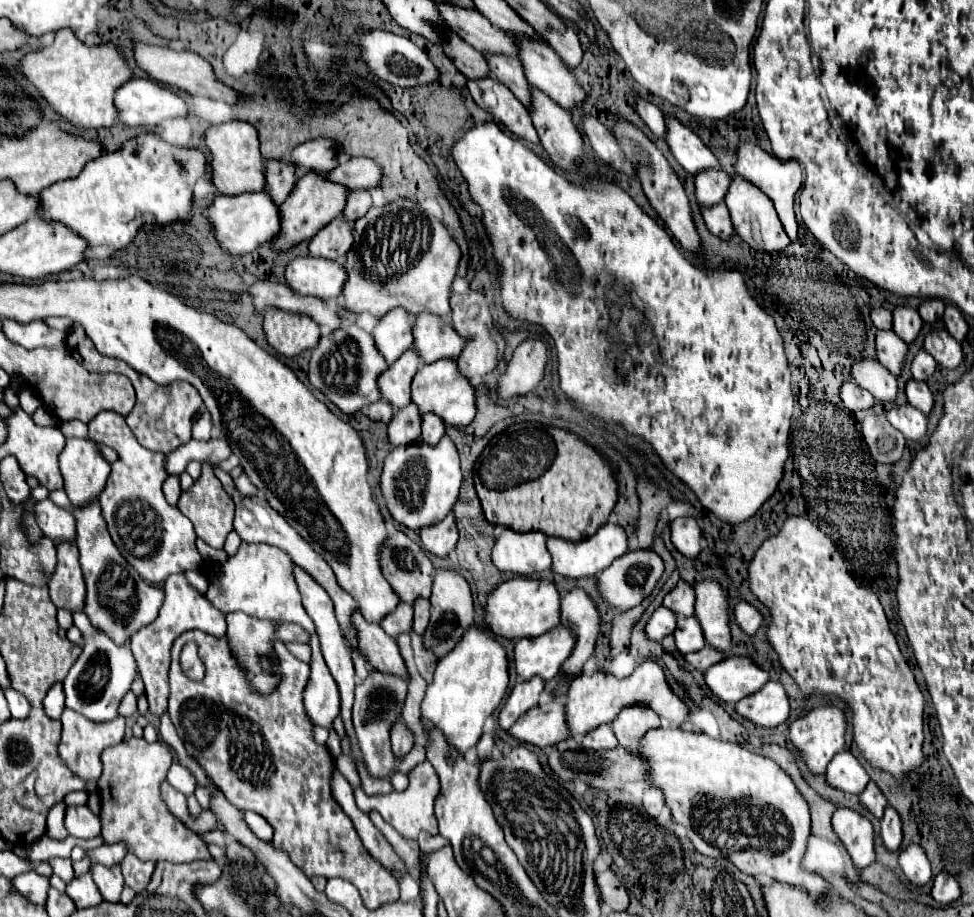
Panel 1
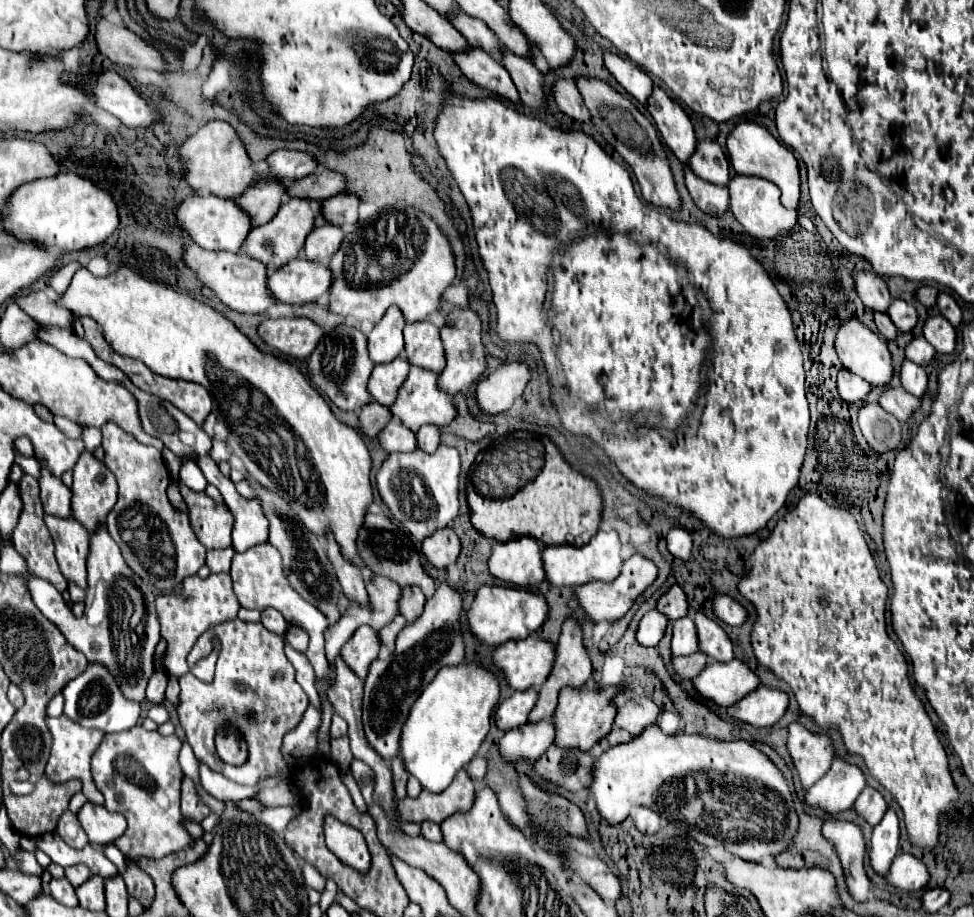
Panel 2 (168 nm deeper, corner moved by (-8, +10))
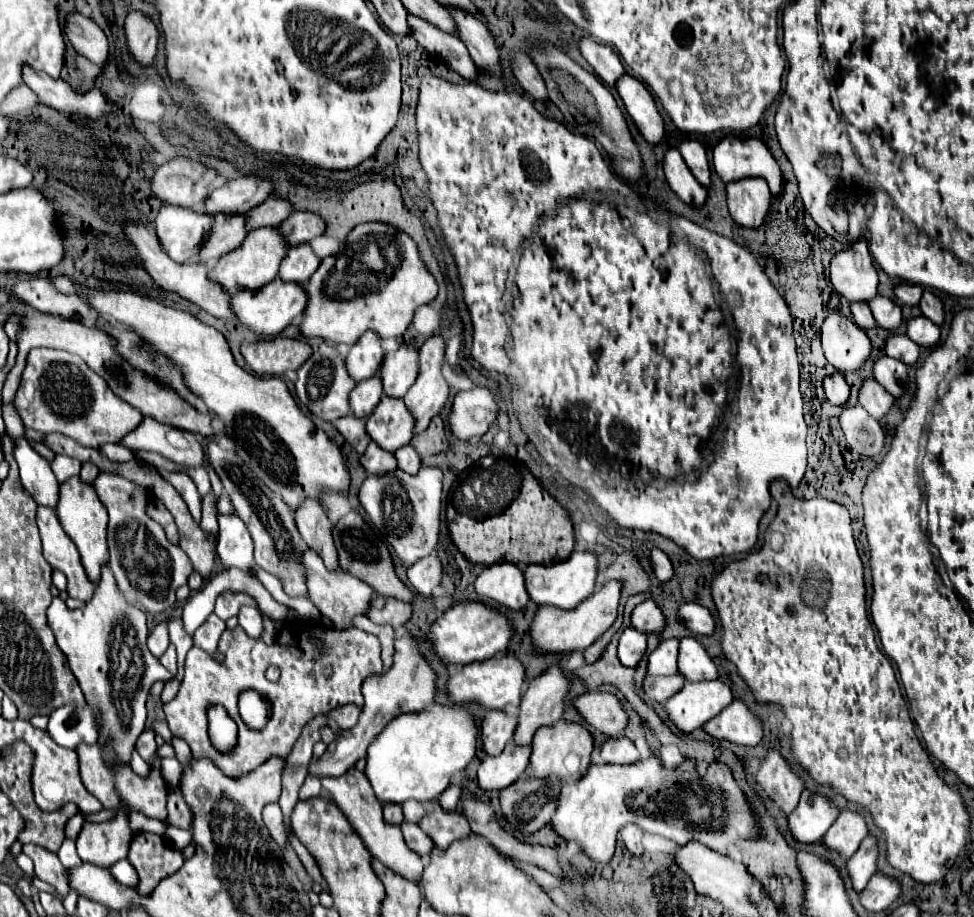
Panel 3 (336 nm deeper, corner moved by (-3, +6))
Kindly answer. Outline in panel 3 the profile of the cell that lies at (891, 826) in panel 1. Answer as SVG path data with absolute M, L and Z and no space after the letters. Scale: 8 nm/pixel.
M868 836L860 844L858 852L848 860L848 870L850 870L850 880L852 886L862 892L876 872L876 862L878 862L878 838Z

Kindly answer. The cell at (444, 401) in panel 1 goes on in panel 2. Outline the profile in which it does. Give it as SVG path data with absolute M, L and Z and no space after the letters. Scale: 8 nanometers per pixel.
M415 366L409 370L409 376L405 378L405 382L399 388L397 400L389 406L393 418L401 420L401 424L405 428L409 428L411 432L417 432L421 426L425 424L435 424L435 426L447 426L453 418L455 418L455 408L451 404L451 398L447 398L447 394L439 394L437 386L435 386L435 378L439 374L427 374L427 370L415 370Z

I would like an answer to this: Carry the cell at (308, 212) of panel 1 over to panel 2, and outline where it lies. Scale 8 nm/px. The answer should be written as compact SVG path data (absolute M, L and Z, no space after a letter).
M285 202L285 204L281 204L271 222L267 222L247 234L247 240L243 242L243 252L267 266L271 262L275 268L281 268L283 264L295 260L299 250L305 244L307 234L315 228L315 224L319 220L319 214L315 214L315 206L319 206L319 202Z

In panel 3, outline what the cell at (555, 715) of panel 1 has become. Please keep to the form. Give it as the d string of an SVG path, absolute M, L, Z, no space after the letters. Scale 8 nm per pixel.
M514 742L506 744L506 750L498 754L496 758L484 758L478 768L478 784L482 790L502 790L510 784L514 784L530 766L530 746L514 746Z

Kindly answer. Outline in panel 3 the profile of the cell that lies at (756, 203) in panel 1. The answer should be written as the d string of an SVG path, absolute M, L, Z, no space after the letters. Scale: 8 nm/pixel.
M746 178L726 184L728 210L736 224L744 228L760 228L772 206L772 192L762 178Z

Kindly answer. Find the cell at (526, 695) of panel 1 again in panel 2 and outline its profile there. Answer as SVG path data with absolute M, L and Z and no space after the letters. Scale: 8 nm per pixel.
M537 690L527 692L513 692L505 698L495 710L495 726L503 732L519 728L527 722L527 714L533 710L537 698Z

